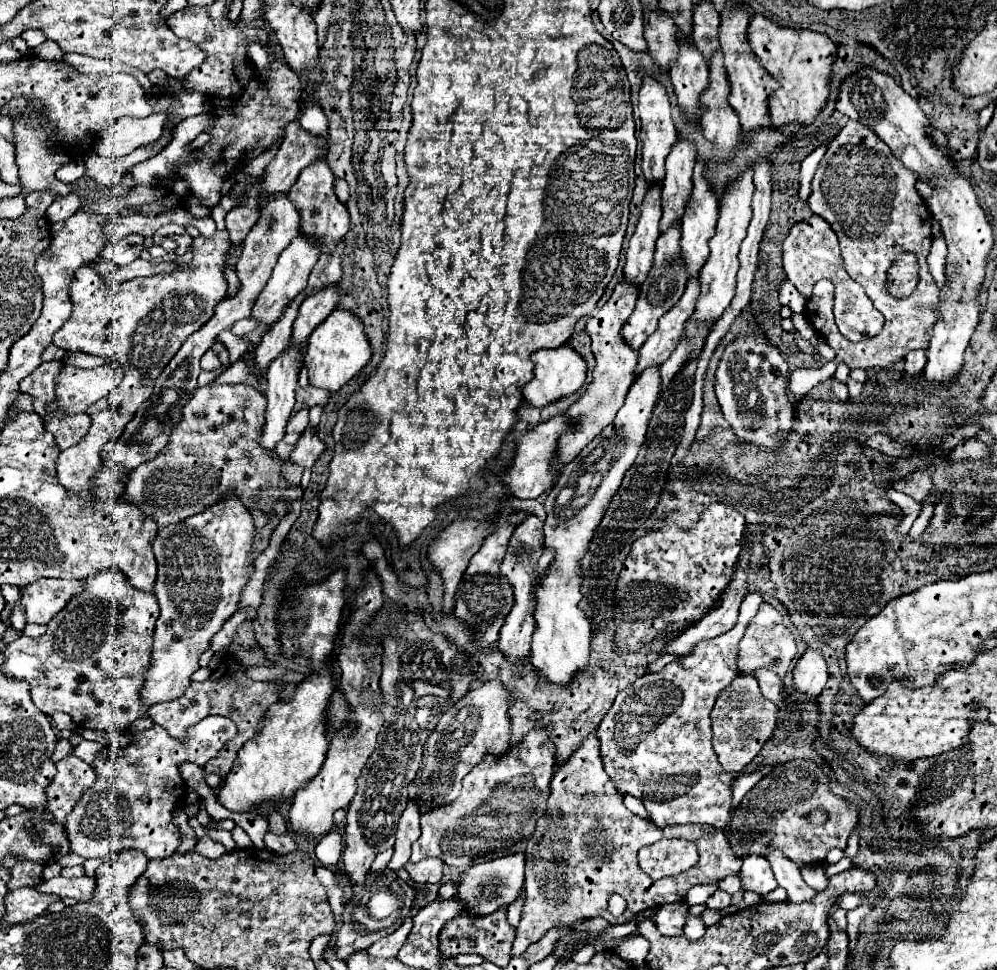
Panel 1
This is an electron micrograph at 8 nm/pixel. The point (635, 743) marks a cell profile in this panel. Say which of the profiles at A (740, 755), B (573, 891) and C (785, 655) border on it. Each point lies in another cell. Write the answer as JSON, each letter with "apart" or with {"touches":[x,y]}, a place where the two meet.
{"A":{"touches":[712,732]},"B":{"touches":[683,823]},"C":{"touches":[741,639]}}

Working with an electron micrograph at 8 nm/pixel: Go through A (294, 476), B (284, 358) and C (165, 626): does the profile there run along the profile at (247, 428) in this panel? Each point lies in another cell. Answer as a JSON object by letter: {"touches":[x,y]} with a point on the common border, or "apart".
{"A":{"touches":[286,478]},"B":{"touches":[264,424]},"C":{"touches":[214,504]}}

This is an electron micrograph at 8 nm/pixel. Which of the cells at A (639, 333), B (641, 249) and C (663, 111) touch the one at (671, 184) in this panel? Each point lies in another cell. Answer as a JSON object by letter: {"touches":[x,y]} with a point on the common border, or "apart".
{"A":{"touches":[669,227]},"B":{"touches":[661,208]},"C":{"touches":[665,160]}}

